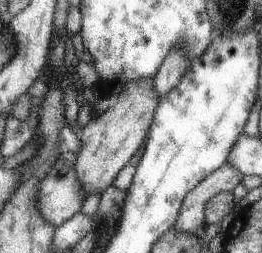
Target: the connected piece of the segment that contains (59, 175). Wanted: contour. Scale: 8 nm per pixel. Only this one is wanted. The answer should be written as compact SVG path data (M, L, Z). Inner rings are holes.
M62 152L37 188L37 210L49 224L56 227L81 212L85 199L77 178L77 158L75 152Z

